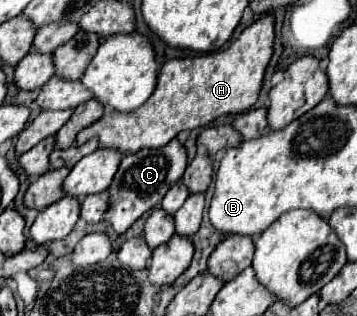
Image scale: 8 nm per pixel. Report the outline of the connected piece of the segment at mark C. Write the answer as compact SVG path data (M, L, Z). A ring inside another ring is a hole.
M172 139L168 145L160 149L144 149L144 151L126 155L108 189L110 209L106 213L106 223L112 225L116 233L124 233L148 209L156 207L166 195L166 191L170 189L170 185L174 185L184 175L184 169L188 165L186 157L188 157L186 147L178 139Z

